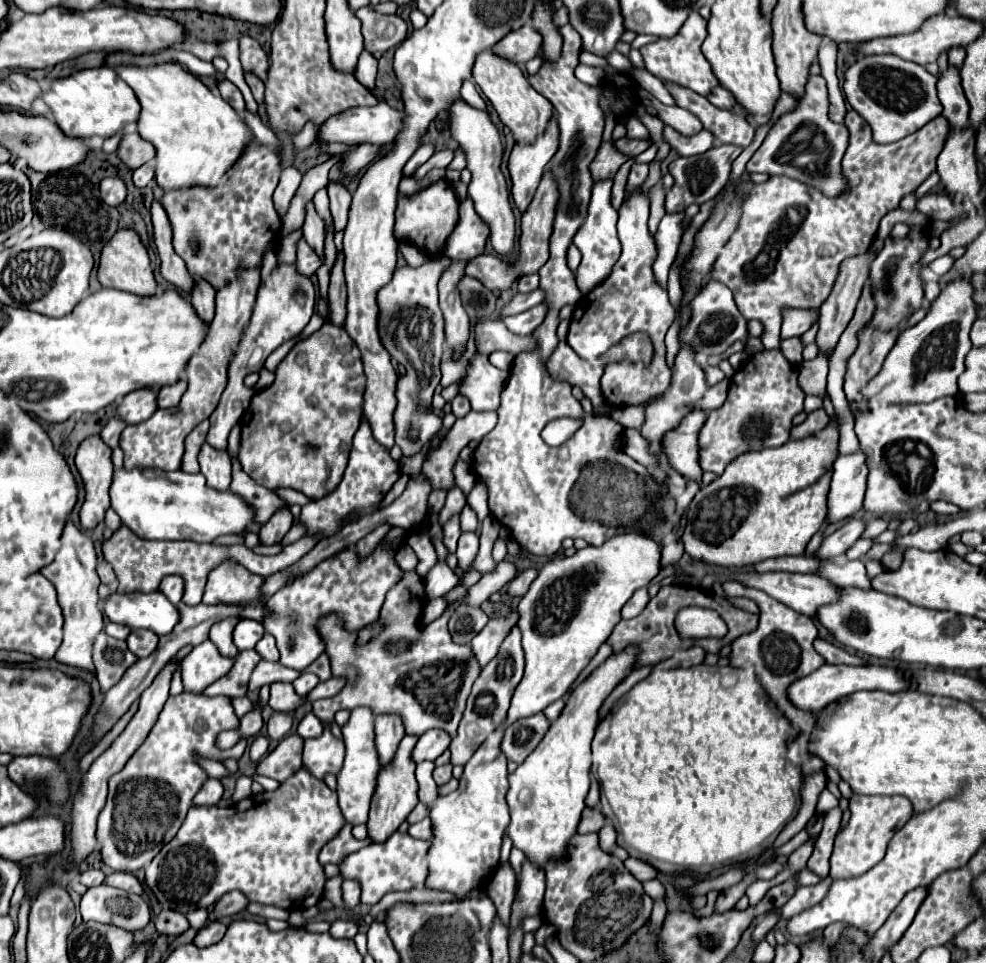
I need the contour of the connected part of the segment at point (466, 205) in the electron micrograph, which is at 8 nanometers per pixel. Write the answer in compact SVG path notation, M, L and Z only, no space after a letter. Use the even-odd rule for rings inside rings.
M467 197L459 203L459 221L449 239L445 241L445 255L453 259L471 261L473 257L483 253L483 247L489 237L487 231L489 227L481 221L481 217L477 217L473 201L469 201Z

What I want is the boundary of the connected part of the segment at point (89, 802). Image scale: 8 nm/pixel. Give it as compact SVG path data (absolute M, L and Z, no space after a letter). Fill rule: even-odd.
M165 665L165 669L155 677L155 681L149 685L149 689L145 689L145 693L141 693L141 703L139 703L139 711L133 715L133 719L127 723L125 731L111 743L111 747L101 753L93 765L89 767L89 771L85 773L81 791L75 797L73 803L73 829L71 829L71 837L73 837L73 847L75 847L75 855L73 855L73 863L81 863L93 849L95 849L95 829L97 829L97 815L105 805L105 797L107 797L107 781L111 779L113 773L117 773L125 761L135 753L135 749L141 745L141 741L147 737L149 729L153 727L153 723L157 721L157 715L161 713L167 697L169 697L169 681L171 675L175 671L175 665Z

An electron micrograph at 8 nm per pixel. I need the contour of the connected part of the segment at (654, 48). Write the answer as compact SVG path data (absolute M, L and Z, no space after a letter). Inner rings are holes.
M691 13L685 25L681 27L681 33L677 37L671 37L669 41L657 39L645 47L641 47L641 55L645 61L645 67L649 73L653 73L659 79L669 79L677 85L683 85L687 89L693 89L695 93L707 95L713 91L713 87L719 85L719 79L715 77L709 61L701 53L701 43L707 35L707 21L699 13Z

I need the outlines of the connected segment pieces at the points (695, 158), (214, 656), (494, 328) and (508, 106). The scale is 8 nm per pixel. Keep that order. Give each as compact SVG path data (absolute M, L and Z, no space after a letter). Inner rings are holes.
M721 145L721 147L711 147L709 151L701 155L691 155L691 157L679 157L669 165L669 173L675 179L675 185L667 191L665 195L665 211L667 213L683 213L691 203L703 205L705 201L713 199L727 183L729 173L731 173L731 163L737 159L737 155L743 149L737 145Z
M203 641L201 645L193 647L193 651L181 661L183 687L187 693L203 695L205 687L227 675L233 665L233 657L221 655L213 641Z
M497 319L477 321L475 333L477 333L477 353L507 351L507 353L519 355L523 351L537 349L535 335L525 335L525 337L515 335L503 325L503 321L497 321Z
M487 49L475 57L473 81L479 85L487 101L495 107L501 123L511 129L515 141L533 141L539 133L545 131L547 121L553 113L553 105L549 105L549 101L529 85L527 77L513 61L497 55L493 49Z

